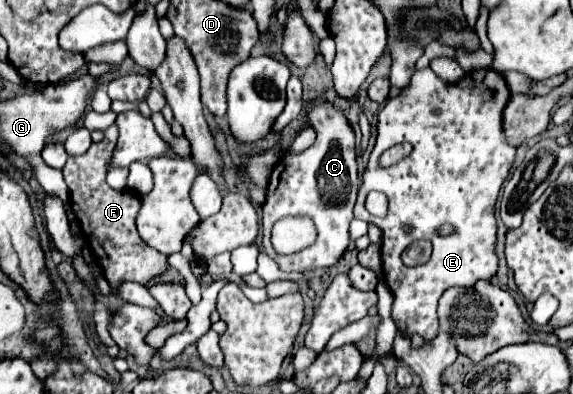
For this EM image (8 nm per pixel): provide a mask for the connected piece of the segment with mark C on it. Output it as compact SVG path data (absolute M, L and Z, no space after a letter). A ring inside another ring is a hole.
M316 108L310 114L312 128L316 130L316 140L310 148L306 148L298 156L286 156L282 158L270 176L266 202L262 206L262 226L264 236L262 243L264 252L280 266L284 272L310 272L318 268L328 268L340 260L344 250L350 244L350 222L354 218L352 210L356 204L356 192L358 192L358 162L356 162L356 146L354 146L354 132L342 112L336 108ZM306 214L314 220L318 230L318 240L294 254L294 256L278 256L272 250L271 234L272 224L284 216L298 216Z

